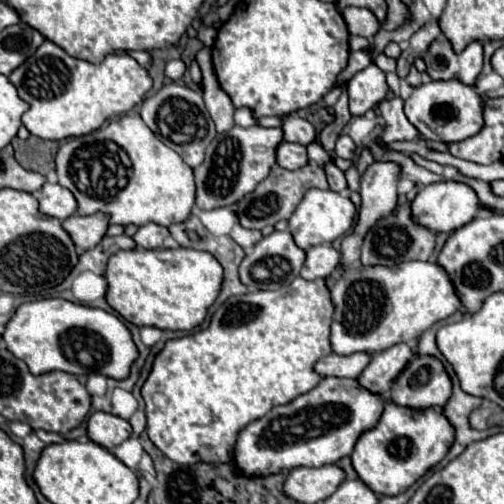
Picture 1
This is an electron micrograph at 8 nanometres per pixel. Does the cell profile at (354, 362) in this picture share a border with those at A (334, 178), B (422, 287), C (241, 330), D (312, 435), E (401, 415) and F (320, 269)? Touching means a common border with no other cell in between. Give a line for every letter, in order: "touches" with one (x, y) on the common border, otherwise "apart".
A: apart
B: touches (351, 353)
C: touches (317, 361)
D: touches (340, 377)
E: apart
F: apart

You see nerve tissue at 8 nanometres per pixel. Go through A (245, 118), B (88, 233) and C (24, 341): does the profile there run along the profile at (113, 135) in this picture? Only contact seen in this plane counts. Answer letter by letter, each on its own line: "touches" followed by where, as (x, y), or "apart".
A: apart
B: touches (95, 213)
C: apart

